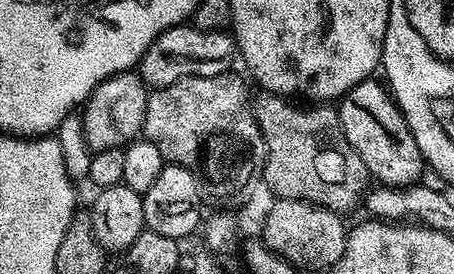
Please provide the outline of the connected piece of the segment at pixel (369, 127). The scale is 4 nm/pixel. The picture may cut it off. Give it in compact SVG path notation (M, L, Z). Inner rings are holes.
M370 77L355 85L346 95L341 96L337 115L341 119L341 128L355 153L363 157L370 176L378 184L387 187L411 187L422 182L426 170L425 159L415 145L415 137L397 108L397 102L387 90L384 82Z

